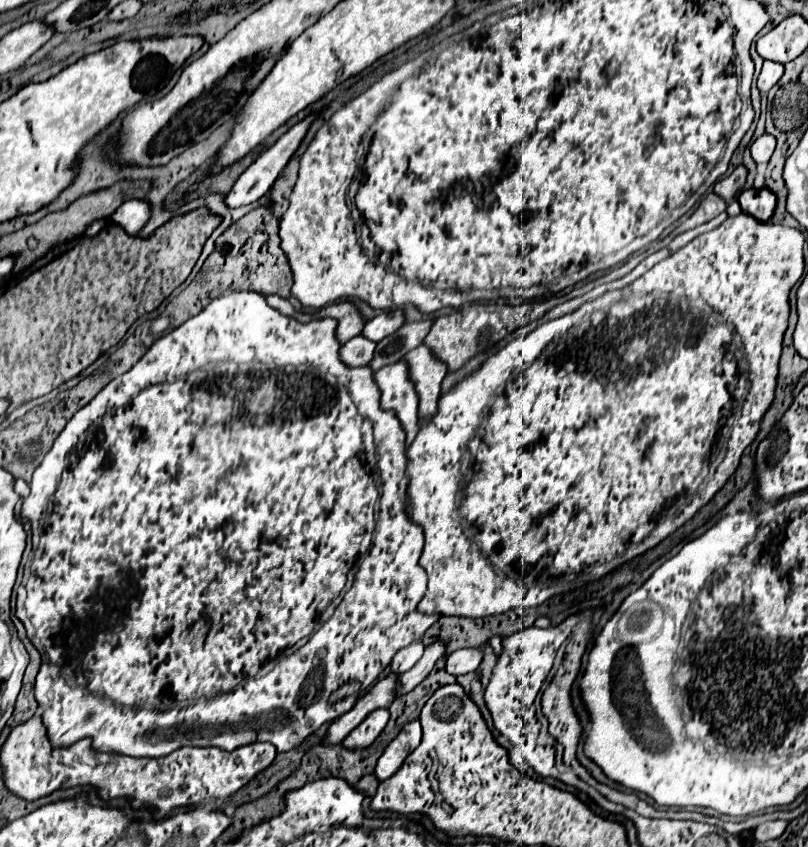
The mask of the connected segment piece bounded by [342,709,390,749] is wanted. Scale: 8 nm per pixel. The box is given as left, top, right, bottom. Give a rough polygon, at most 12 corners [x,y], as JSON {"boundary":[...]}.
{"boundary":[[388,709],[372,711],[342,743],[368,747],[388,723]]}

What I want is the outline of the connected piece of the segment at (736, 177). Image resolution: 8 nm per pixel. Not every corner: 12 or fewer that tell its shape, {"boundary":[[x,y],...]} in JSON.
{"boundary":[[744,165],[716,181],[714,193],[726,203],[742,191],[748,169]]}

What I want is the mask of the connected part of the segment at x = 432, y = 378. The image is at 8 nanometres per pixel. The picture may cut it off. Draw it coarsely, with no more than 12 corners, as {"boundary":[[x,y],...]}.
{"boundary":[[426,345],[404,357],[420,399],[420,425],[438,411],[448,369]]}

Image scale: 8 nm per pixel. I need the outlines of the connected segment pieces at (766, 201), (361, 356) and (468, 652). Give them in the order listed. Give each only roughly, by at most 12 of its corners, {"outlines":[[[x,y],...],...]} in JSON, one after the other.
{"outlines":[[[770,189],[742,191],[742,211],[770,221],[776,193]],[[362,335],[340,347],[348,367],[368,365],[376,343]],[[458,649],[446,657],[450,675],[478,669],[480,649]]]}

